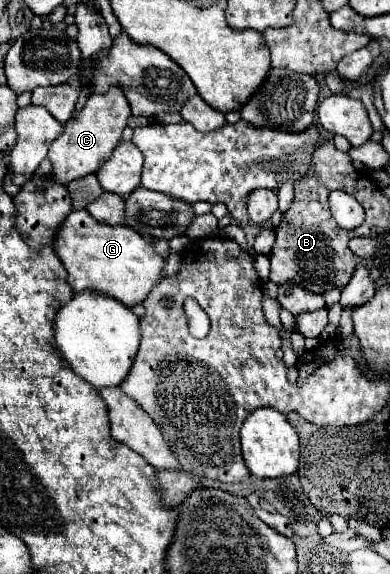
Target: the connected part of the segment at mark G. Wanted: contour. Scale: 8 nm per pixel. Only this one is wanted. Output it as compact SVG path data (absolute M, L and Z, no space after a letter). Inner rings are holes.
M74 210L56 234L56 254L66 266L68 284L74 292L92 290L132 308L142 304L150 290L164 278L166 258L156 254L152 242L128 226L96 222L86 210Z

